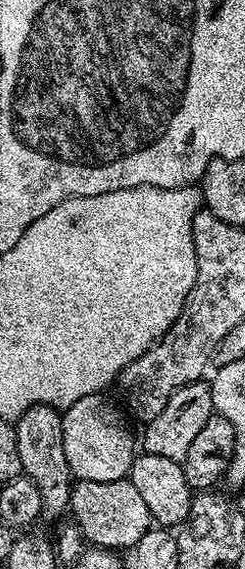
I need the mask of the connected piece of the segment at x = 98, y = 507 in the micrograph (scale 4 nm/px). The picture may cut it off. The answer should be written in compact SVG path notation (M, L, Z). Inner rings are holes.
M129 478L116 481L88 481L77 480L70 488L69 514L74 514L73 522L81 531L81 536L87 544L95 547L109 547L111 549L133 549L136 541L144 537L152 529L152 520L148 505L144 505L136 485L132 485Z

